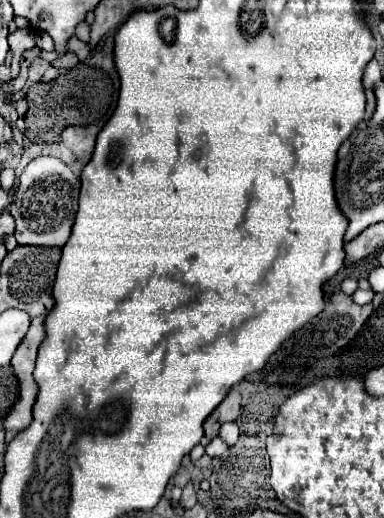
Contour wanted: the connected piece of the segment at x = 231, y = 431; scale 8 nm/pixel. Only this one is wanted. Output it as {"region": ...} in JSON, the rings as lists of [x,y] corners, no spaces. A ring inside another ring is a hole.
{"region":[[[224,423],[222,429],[220,429],[220,437],[222,437],[228,445],[234,445],[234,443],[238,441],[238,435],[240,435],[240,431],[238,431],[238,425],[236,425],[236,423]]]}

